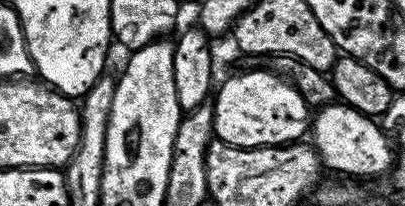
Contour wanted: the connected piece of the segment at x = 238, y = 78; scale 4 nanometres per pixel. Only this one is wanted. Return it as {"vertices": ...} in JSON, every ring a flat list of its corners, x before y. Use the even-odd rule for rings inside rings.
{"vertices":[[251,67,247,73,238,73,220,85,212,101,217,140,241,149,259,149,265,145,298,143,305,138,302,137,305,133,307,136,312,125,311,106,307,105,297,84,287,78,277,77,269,69]]}

